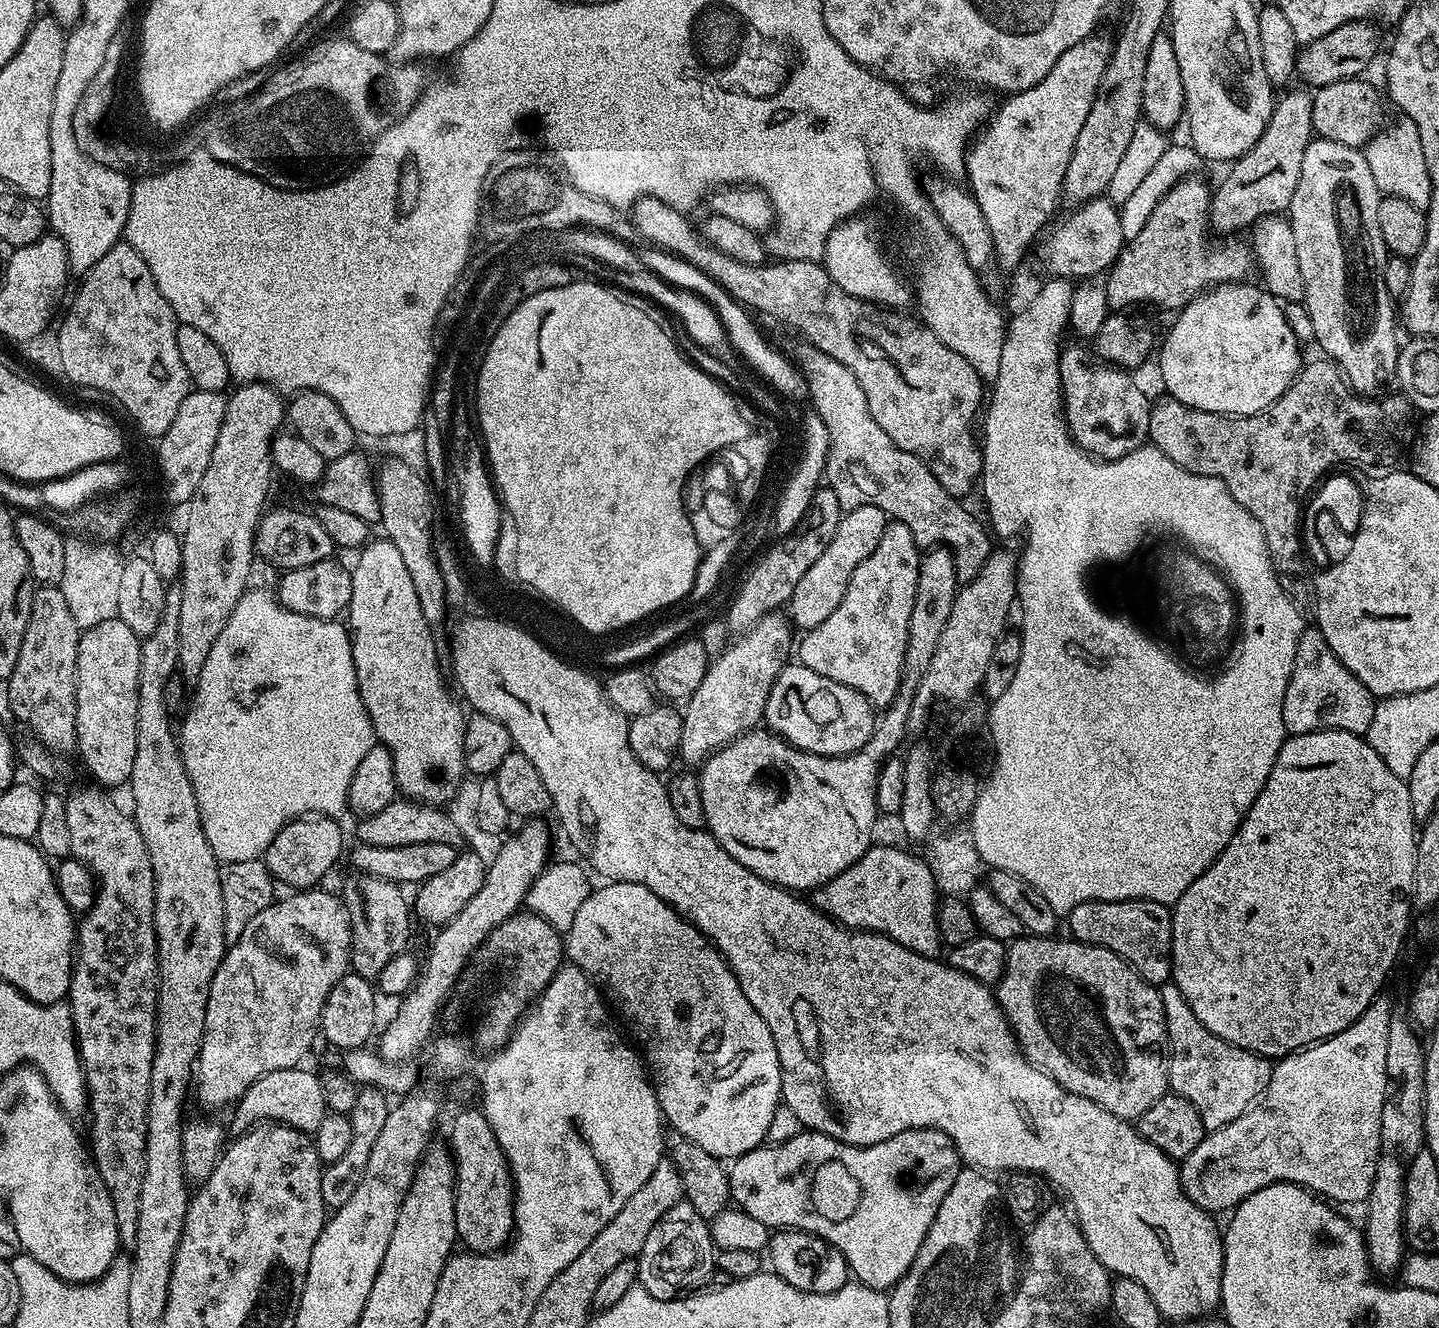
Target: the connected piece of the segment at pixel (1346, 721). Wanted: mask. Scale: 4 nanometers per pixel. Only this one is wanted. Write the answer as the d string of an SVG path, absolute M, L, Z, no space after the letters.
M1315 626L1305 627L1300 635L1286 698L1282 702L1285 733L1297 736L1307 732L1323 732L1326 728L1364 736L1370 730L1377 697L1330 650L1326 638Z

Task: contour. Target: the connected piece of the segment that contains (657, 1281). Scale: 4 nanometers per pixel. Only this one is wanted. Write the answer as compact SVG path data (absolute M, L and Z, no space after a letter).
M682 1198L670 1206L662 1218L658 1218L654 1230L650 1230L650 1234L646 1234L646 1242L642 1242L638 1257L639 1287L659 1300L675 1300L681 1294L691 1293L709 1283L707 1280L716 1268L716 1254L709 1221Z

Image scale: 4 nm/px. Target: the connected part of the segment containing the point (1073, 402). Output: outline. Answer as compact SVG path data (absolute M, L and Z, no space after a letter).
M1080 344L1067 345L1061 351L1062 415L1072 441L1098 460L1117 460L1149 443L1152 404L1132 376L1131 371L1101 360Z

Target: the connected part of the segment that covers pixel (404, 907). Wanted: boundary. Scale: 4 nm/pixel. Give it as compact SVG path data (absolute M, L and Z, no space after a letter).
M363 874L353 875L353 880L342 891L345 908L348 909L348 921L352 927L352 955L350 968L355 975L375 981L382 974L382 966L390 962L398 953L405 951L408 945L408 912L410 916L410 900L404 897L405 889L395 880L383 880Z

